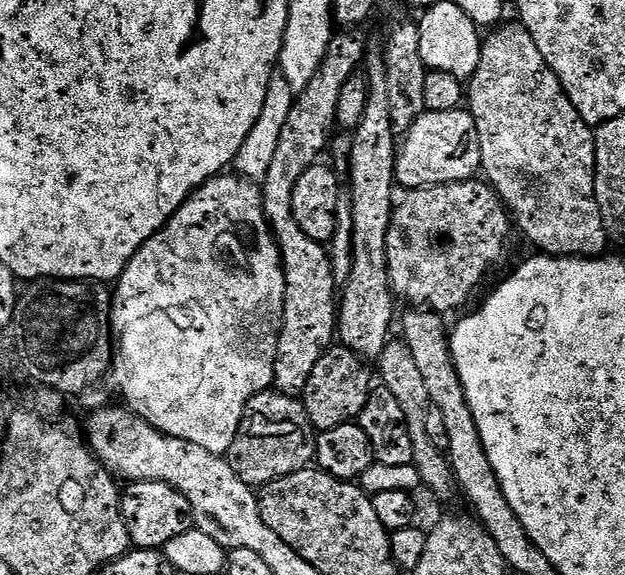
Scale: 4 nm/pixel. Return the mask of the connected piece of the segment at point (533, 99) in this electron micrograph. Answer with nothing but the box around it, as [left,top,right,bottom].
[468,22,608,257]

